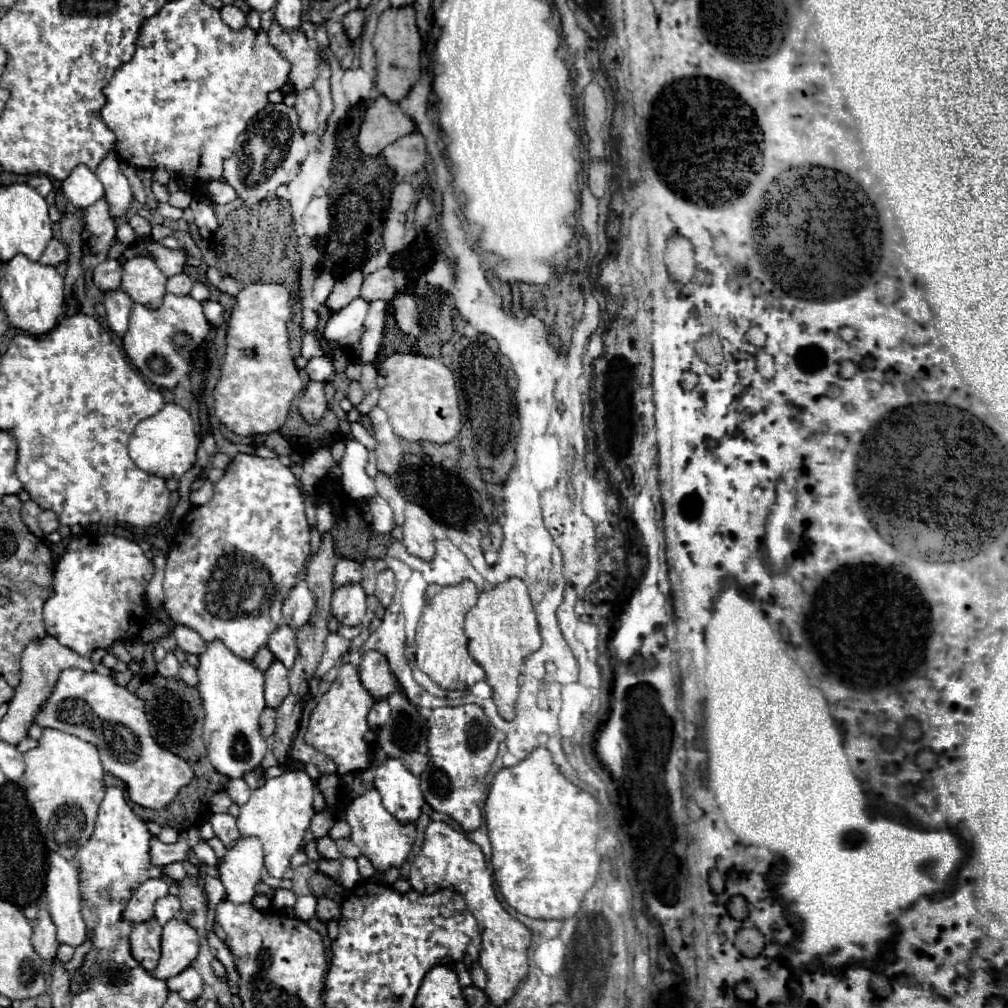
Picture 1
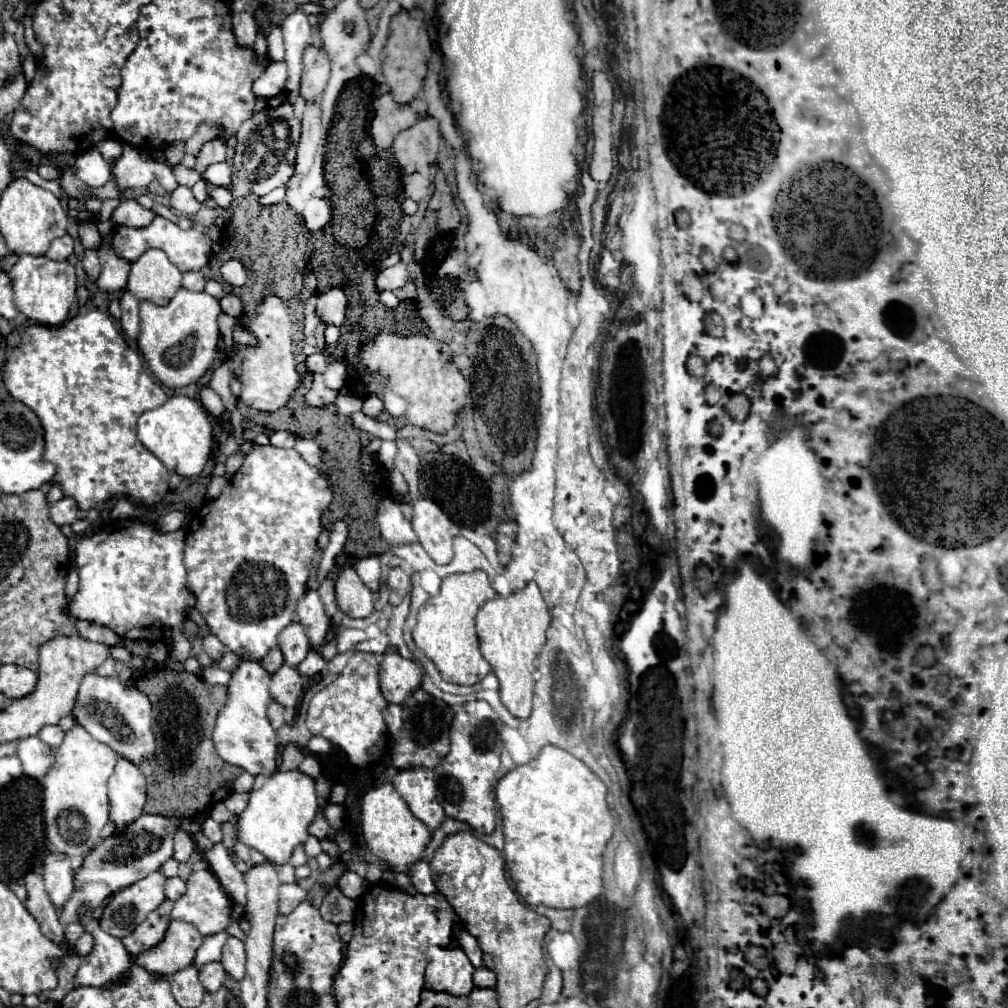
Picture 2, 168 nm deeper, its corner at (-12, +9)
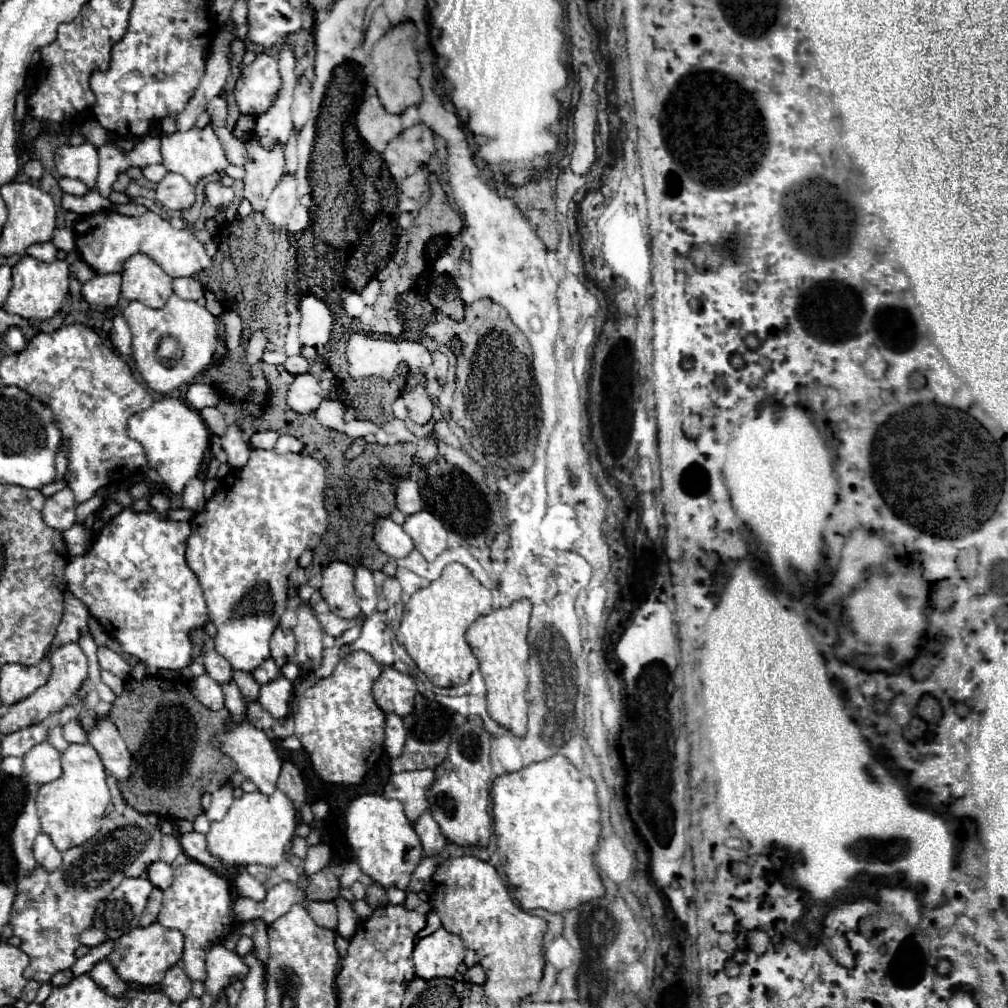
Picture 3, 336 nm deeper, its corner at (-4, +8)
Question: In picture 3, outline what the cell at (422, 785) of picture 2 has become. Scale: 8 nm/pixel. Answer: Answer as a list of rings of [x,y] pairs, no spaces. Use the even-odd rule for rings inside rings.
[[[426,812],[426,814],[420,816],[420,820],[416,822],[414,830],[416,830],[416,834],[418,834],[420,842],[422,842],[422,848],[424,848],[426,856],[438,856],[444,850],[446,838],[440,832],[440,828],[434,822],[434,818],[432,818],[430,812]]]

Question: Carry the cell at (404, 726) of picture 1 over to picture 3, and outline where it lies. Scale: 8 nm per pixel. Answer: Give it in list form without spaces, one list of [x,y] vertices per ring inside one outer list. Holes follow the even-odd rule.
[[[418,696],[416,708],[410,716],[404,718],[406,730],[408,730],[408,740],[402,756],[398,760],[390,760],[392,772],[404,772],[404,770],[414,770],[414,768],[436,768],[442,764],[442,760],[448,754],[448,744],[450,744],[450,730],[454,726],[452,714],[442,708],[438,702],[430,702],[424,696]]]

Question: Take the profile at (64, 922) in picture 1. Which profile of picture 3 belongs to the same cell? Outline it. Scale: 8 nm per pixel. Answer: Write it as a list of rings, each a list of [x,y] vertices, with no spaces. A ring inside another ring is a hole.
[[[106,960],[98,962],[92,970],[90,970],[92,980],[110,996],[124,996],[128,992],[128,984],[114,972],[114,968],[110,968],[110,964],[106,964]]]

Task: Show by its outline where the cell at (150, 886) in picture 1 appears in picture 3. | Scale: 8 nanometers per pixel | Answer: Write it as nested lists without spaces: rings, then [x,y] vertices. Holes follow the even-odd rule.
[[[126,878],[96,908],[94,926],[102,928],[112,940],[140,926],[140,914],[152,892],[148,878]]]

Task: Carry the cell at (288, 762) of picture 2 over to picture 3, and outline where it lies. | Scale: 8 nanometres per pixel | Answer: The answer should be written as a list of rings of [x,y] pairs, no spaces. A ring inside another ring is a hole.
[[[284,762],[282,766],[282,774],[278,778],[278,788],[292,800],[294,808],[298,810],[296,814],[296,820],[298,824],[302,822],[302,816],[300,816],[300,808],[302,808],[302,802],[304,802],[304,782],[302,782],[302,776],[298,772],[298,768],[290,762]]]

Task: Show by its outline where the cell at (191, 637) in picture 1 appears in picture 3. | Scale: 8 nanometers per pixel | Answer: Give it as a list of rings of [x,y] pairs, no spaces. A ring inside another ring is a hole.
[[[216,650],[204,654],[204,668],[208,676],[212,676],[218,684],[228,684],[234,680],[234,670],[226,658],[222,658]]]

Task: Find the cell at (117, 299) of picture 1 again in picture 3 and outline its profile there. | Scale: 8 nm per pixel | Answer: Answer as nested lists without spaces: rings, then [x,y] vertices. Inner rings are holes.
[[[122,316],[114,318],[114,326],[110,330],[110,340],[112,340],[112,344],[116,346],[116,350],[122,356],[130,356],[132,354],[132,350],[130,350],[132,334],[130,334],[130,328],[128,328],[128,324],[126,324],[126,320]]]

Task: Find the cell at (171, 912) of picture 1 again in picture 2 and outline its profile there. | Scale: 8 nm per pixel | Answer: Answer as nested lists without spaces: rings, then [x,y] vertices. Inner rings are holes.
[[[174,877],[174,879],[168,879],[168,881],[166,881],[166,899],[176,901],[176,899],[180,899],[184,893],[186,893],[186,883],[184,883],[180,877]]]

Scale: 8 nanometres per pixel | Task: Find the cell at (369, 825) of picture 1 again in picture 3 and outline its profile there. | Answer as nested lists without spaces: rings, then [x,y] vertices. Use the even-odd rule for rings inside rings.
[[[380,794],[358,796],[346,812],[346,840],[354,852],[354,860],[366,876],[382,888],[396,886],[406,890],[416,864],[422,860],[422,844],[406,820],[400,800],[386,800]]]

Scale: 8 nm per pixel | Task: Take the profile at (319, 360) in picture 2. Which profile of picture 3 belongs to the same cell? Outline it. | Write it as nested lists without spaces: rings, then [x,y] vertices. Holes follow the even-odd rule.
[[[300,354],[296,356],[290,356],[286,362],[284,362],[284,368],[290,372],[290,374],[304,374],[308,372],[308,360]]]

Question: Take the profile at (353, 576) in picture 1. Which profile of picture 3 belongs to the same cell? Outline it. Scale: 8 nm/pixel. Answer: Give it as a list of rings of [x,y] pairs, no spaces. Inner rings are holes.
[[[364,566],[356,568],[356,596],[364,616],[370,616],[376,610],[376,586],[372,580],[372,572]]]

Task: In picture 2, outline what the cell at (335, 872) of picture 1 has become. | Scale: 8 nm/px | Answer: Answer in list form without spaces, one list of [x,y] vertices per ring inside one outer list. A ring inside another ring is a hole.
[[[346,867],[340,881],[338,881],[338,887],[346,897],[358,899],[362,895],[362,891],[364,891],[364,879],[358,873],[354,873],[352,869]]]

